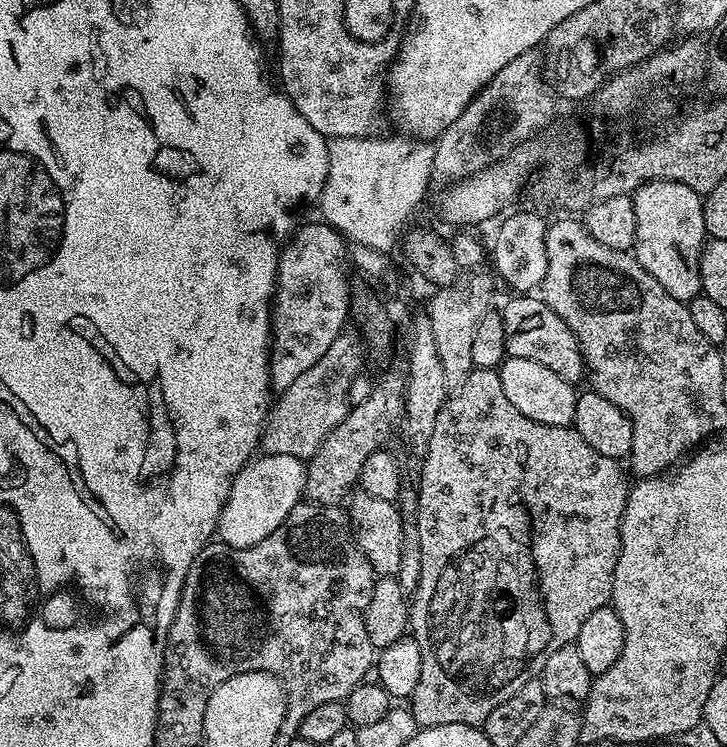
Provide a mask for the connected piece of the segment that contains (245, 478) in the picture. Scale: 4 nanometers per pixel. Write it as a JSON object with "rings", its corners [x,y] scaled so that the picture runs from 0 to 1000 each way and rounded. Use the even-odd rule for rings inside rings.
{"rings":[[[358,608],[343,616],[319,643],[314,671],[308,673],[297,700],[301,722],[319,734],[337,734],[360,726],[360,720],[377,715],[377,710],[393,699],[399,683],[414,673],[420,645],[420,617],[396,608]]]}

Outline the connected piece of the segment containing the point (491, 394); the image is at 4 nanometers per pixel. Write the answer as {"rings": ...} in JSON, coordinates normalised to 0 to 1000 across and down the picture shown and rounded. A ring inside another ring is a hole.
{"rings":[[[651,493],[633,519],[620,526],[602,549],[597,569],[597,582],[591,585],[591,602],[586,602],[578,627],[578,648],[572,660],[572,688],[569,700],[575,710],[578,746],[580,747],[580,774],[575,779],[571,802],[589,803],[578,814],[578,842],[569,846],[575,865],[580,870],[580,904],[575,918],[569,918],[564,933],[564,950],[578,975],[591,972],[619,972],[620,969],[648,969],[663,972],[674,961],[674,950],[681,950],[689,940],[696,940],[702,929],[708,929],[722,913],[739,909],[751,892],[751,881],[773,865],[791,858],[801,833],[817,822],[817,817],[838,813],[845,779],[845,758],[853,740],[853,695],[864,671],[867,643],[858,639],[854,617],[823,608],[783,570],[751,570],[724,560],[691,527],[688,501],[680,493]]]}

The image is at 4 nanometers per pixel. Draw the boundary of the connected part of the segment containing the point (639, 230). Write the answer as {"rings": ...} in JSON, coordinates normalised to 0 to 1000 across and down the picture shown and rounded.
{"rings":[[[895,241],[868,258],[872,270],[872,329],[875,348],[905,376],[905,383],[942,404],[964,395],[963,341],[971,325],[968,315],[968,269],[964,258],[938,244]]]}

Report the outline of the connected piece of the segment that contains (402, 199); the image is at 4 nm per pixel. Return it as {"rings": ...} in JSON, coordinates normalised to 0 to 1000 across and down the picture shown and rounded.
{"rings":[[[552,181],[525,185],[527,182],[516,183],[495,183],[490,185],[454,185],[450,198],[450,241],[446,245],[444,254],[437,264],[437,274],[443,281],[442,289],[447,299],[457,301],[465,307],[477,320],[487,321],[486,325],[498,328],[505,332],[512,332],[523,339],[535,339],[535,333],[543,327],[545,316],[550,308],[550,303],[563,292],[564,286],[571,281],[572,276],[579,270],[589,249],[594,246],[594,228],[597,217],[597,206],[600,205],[598,194],[593,189],[574,187],[571,185],[554,185]]]}

